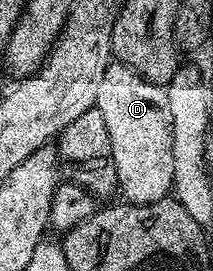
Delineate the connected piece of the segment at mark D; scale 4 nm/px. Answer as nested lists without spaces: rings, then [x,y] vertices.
[[[120,62],[110,63],[99,85],[95,107],[107,122],[111,134],[111,154],[115,158],[117,187],[120,195],[131,204],[150,204],[166,199],[173,192],[175,154],[171,102],[162,85],[145,80]]]

